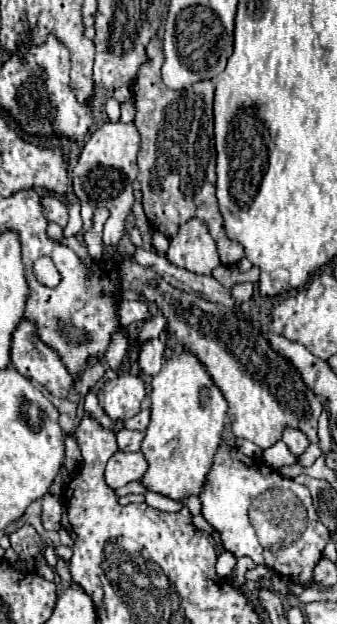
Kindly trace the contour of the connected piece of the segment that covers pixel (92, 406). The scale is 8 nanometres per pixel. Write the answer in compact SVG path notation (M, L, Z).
M88 390L86 392L86 396L84 396L84 410L90 412L90 414L94 414L96 418L102 414L102 408L98 404L98 396L96 396L94 390Z

